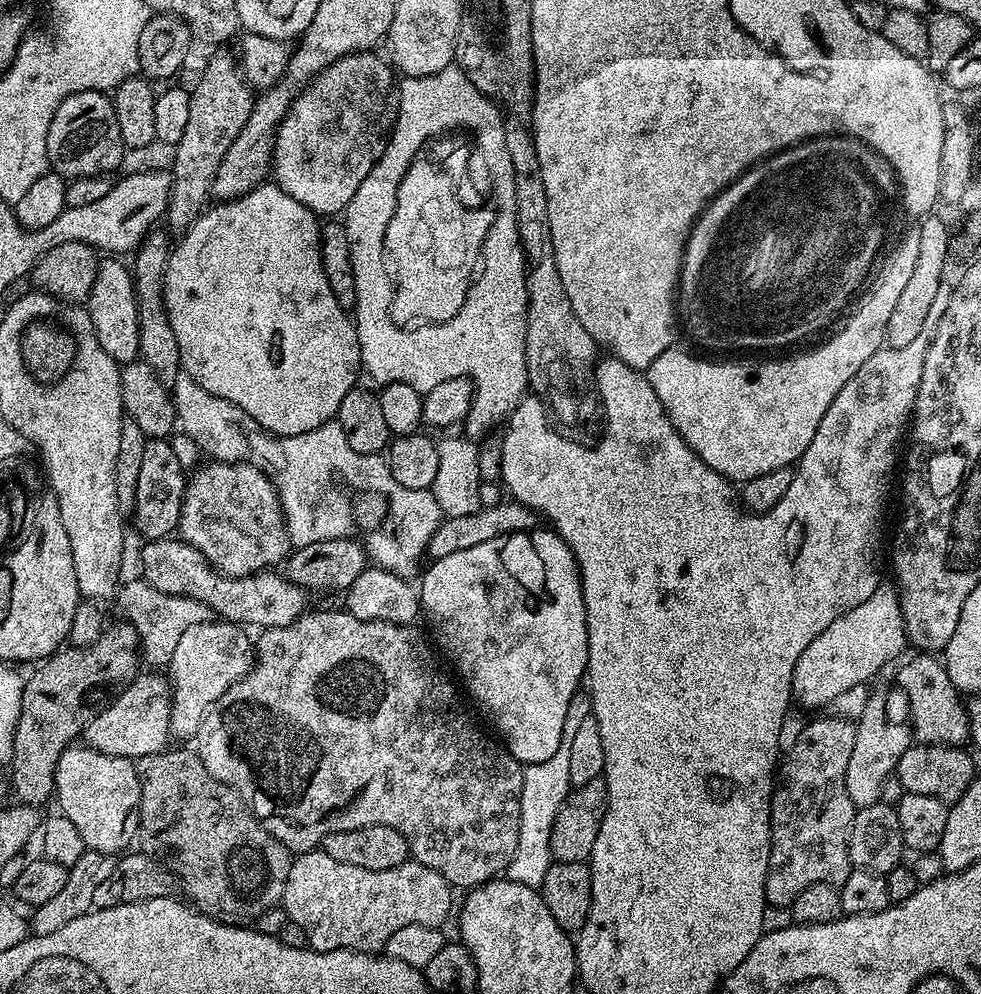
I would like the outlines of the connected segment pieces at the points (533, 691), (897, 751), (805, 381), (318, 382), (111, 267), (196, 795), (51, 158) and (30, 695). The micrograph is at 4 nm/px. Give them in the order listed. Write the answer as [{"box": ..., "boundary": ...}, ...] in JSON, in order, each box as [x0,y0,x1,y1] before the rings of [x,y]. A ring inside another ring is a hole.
[{"box":[418,531,588,766],"boundary":[[[540,531],[514,532],[510,536],[499,536],[490,542],[481,542],[479,546],[470,546],[470,550],[457,550],[454,554],[446,554],[446,558],[431,561],[419,577],[420,584],[418,580],[420,610],[423,619],[428,619],[428,624],[436,635],[435,643],[438,648],[438,643],[440,643],[441,650],[452,659],[452,664],[456,667],[457,674],[464,679],[469,694],[480,703],[480,708],[488,715],[489,722],[500,731],[501,738],[499,739],[503,747],[507,748],[508,753],[525,766],[534,762],[546,762],[546,758],[552,757],[565,743],[566,729],[569,727],[568,707],[571,706],[580,684],[582,688],[582,681],[588,671],[588,631],[586,630],[586,606],[580,581],[580,567],[576,564],[570,546],[557,532]]]},{"box":[846,694,914,809],"boundary":[[[876,694],[869,695],[866,710],[862,710],[855,726],[854,751],[850,754],[850,766],[846,766],[846,794],[850,794],[850,802],[861,809],[881,803],[880,784],[888,775],[895,773],[902,754],[912,747],[914,737],[907,723],[888,724]]]},{"box":[646,227,919,482],"boundary":[[[919,227],[912,229],[900,240],[900,245],[892,252],[892,257],[879,265],[880,273],[872,285],[867,285],[868,293],[859,297],[860,305],[852,312],[852,317],[829,338],[825,344],[812,348],[809,352],[800,352],[797,356],[788,356],[785,360],[764,360],[761,364],[715,364],[712,360],[699,360],[688,352],[679,352],[676,346],[670,347],[646,370],[650,386],[654,386],[654,394],[658,394],[658,402],[666,410],[670,422],[682,434],[682,438],[692,447],[694,454],[727,480],[743,482],[750,478],[758,478],[758,474],[770,474],[770,470],[778,470],[795,465],[803,452],[814,442],[814,434],[818,434],[818,422],[826,418],[826,410],[830,410],[830,402],[838,398],[838,390],[862,370],[862,362],[870,358],[878,349],[885,347],[886,326],[890,322],[890,313],[898,306],[898,297],[910,277],[914,275],[914,265],[918,262]]]},{"box":[164,182,361,436],"boundary":[[[265,182],[259,188],[250,190],[250,194],[239,196],[237,200],[216,202],[190,226],[187,232],[175,241],[168,254],[168,265],[164,275],[164,305],[170,318],[170,326],[174,326],[174,338],[178,338],[178,350],[183,371],[188,372],[202,386],[202,390],[210,390],[210,394],[218,394],[218,398],[226,398],[226,402],[234,402],[265,432],[274,436],[297,436],[306,434],[315,428],[321,428],[326,421],[333,419],[342,406],[342,398],[357,387],[356,375],[361,375],[360,347],[353,317],[338,306],[338,298],[334,298],[334,290],[330,290],[330,282],[326,278],[326,270],[322,266],[320,253],[321,221],[315,212],[310,211],[302,202],[290,198],[274,182]]]},{"box":[86,258,140,366],"boundary":[[[120,258],[101,259],[94,286],[90,290],[86,307],[94,322],[94,330],[98,334],[98,342],[102,342],[102,350],[110,354],[110,358],[123,366],[137,360],[140,354],[140,323],[138,322],[138,306],[136,291],[132,281],[132,270]]]},{"box":[135,746,293,926],"boundary":[[[172,746],[163,752],[141,756],[135,765],[140,779],[139,851],[155,860],[199,911],[211,920],[244,926],[283,901],[293,853],[264,828],[240,793],[206,770],[195,751]]]},{"box":[46,90,126,180],"boundary":[[[94,90],[70,94],[70,98],[62,101],[58,110],[54,110],[54,118],[50,118],[46,150],[51,171],[68,180],[115,173],[115,168],[124,160],[126,149],[118,130],[113,97]]]},{"box":[10,622,142,806],"boundary":[[[119,622],[113,628],[105,627],[87,650],[64,646],[43,661],[44,664],[24,682],[22,710],[18,714],[18,726],[14,730],[14,750],[10,767],[10,788],[21,804],[44,806],[53,799],[56,790],[58,758],[72,740],[83,733],[80,718],[91,720],[94,712],[84,705],[88,692],[103,684],[123,686],[132,683],[142,664],[140,639],[134,626]]]}]

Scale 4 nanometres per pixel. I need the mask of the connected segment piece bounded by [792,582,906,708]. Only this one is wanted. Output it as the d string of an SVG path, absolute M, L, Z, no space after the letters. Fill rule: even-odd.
M884 582L866 602L834 618L834 622L802 650L802 658L798 658L794 666L792 699L804 708L831 705L838 694L846 694L846 690L859 684L867 685L868 679L878 675L884 664L890 663L903 648L906 648L906 637L900 594L891 583Z

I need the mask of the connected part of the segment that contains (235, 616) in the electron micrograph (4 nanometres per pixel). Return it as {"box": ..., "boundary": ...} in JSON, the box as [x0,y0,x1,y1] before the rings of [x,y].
{"box":[140,539,309,630],"boundary":[[[182,539],[149,540],[143,546],[145,548],[140,552],[140,564],[144,567],[142,576],[143,579],[148,581],[149,588],[158,590],[162,594],[198,598],[198,602],[206,602],[206,606],[210,606],[213,613],[227,623],[241,626],[253,624],[256,630],[263,630],[277,628],[278,626],[290,626],[294,621],[305,615],[307,608],[304,607],[307,606],[309,597],[304,589],[299,588],[294,581],[289,580],[287,575],[280,573],[279,576],[279,571],[256,572],[253,576],[221,576],[220,571],[213,568],[201,552]]]}

